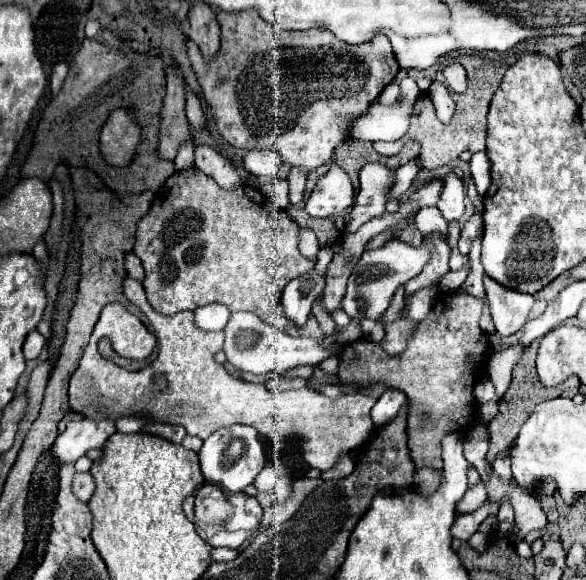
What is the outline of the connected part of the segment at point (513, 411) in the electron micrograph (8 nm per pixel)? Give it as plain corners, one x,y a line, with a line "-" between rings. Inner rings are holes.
528,348
522,356
522,360
518,362
518,366
514,368
512,372
512,382
510,382
510,388
508,392
504,394
504,398
500,400
500,410
498,410
498,416
488,424
488,430
490,430
490,450
486,454
486,460
492,462
496,458
498,452
502,452
504,448
512,446
512,442
516,440
518,432
520,432
520,426
528,420
528,416
534,412
536,404
544,402
544,400
552,400
556,396
562,396
564,388
562,386
556,386
556,388
546,388
546,386
540,386
540,382
536,380
536,366
534,366
534,360
536,360
536,348

